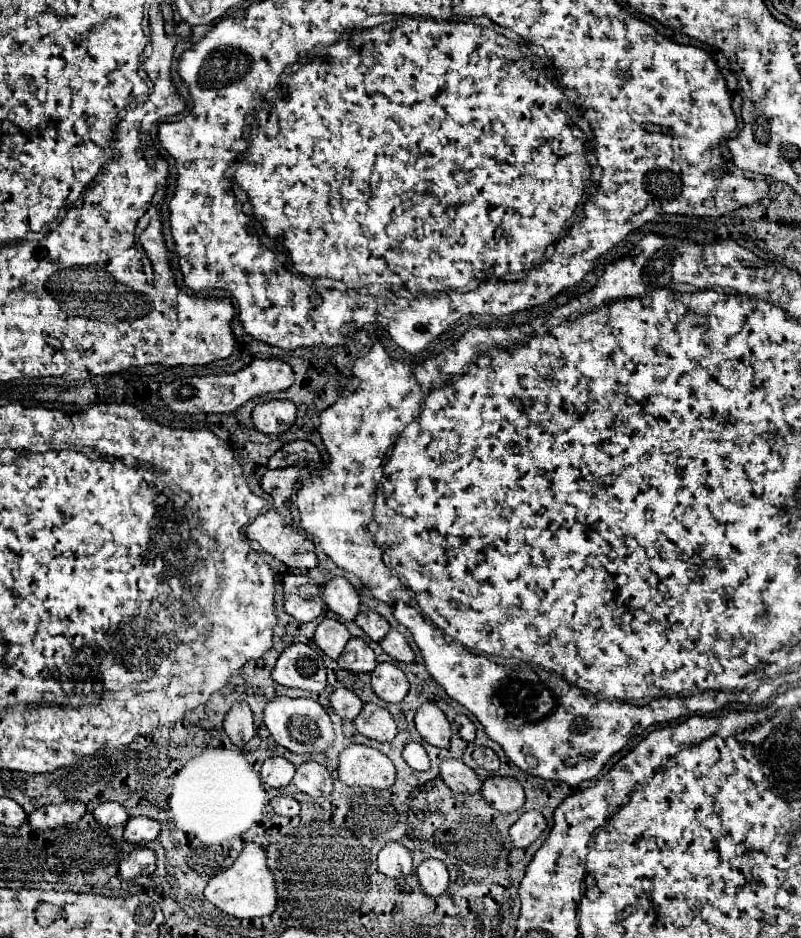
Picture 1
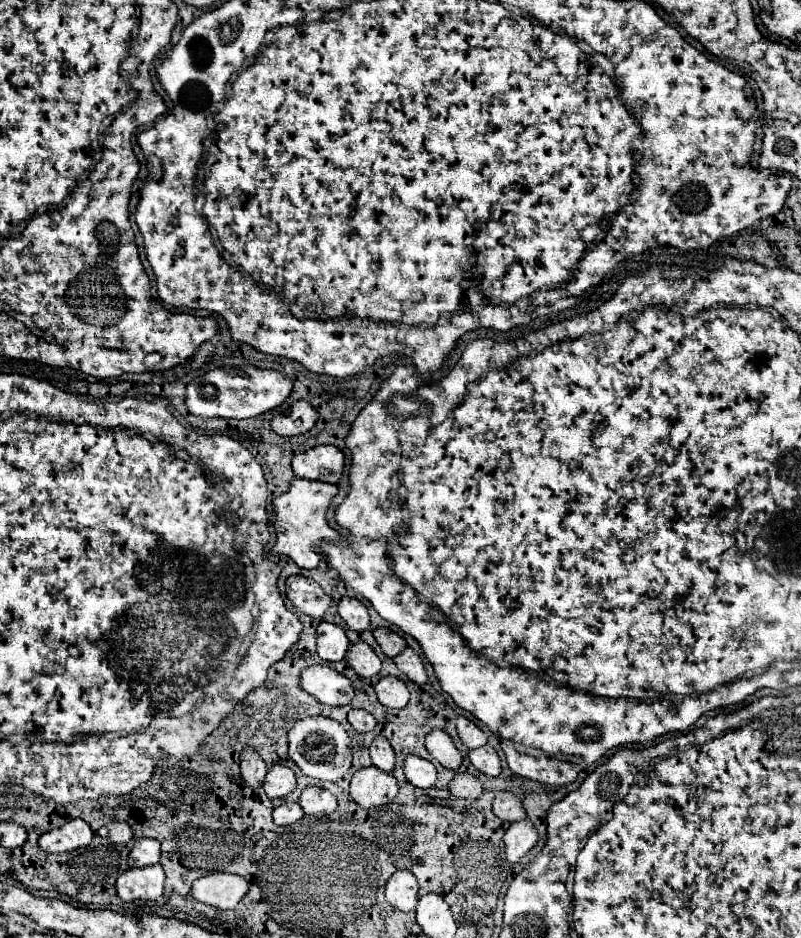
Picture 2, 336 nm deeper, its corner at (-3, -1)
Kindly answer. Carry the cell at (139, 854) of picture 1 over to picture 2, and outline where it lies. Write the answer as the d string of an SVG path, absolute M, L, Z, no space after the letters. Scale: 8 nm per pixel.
M147 865L145 869L127 869L117 879L117 895L123 901L135 899L159 899L163 895L165 871L157 865Z

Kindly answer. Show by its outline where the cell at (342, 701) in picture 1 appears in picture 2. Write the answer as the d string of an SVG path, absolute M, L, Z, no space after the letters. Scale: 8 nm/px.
M351 709L351 711L349 711L347 721L349 721L349 723L353 725L353 729L355 729L355 731L359 731L359 733L373 731L373 729L375 729L375 725L377 725L375 717L373 717L371 713L367 713L365 709Z

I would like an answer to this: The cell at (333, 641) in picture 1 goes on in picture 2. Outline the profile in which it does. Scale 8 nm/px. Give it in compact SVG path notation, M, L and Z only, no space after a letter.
M321 621L317 627L317 653L325 661L341 661L349 649L349 639L345 635L345 629Z

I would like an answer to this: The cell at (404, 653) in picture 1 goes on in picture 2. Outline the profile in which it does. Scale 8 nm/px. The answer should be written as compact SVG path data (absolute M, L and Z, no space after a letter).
M405 647L395 659L397 667L417 685L421 683L427 683L427 673L425 673L425 665L421 661L421 657L411 649L411 647Z

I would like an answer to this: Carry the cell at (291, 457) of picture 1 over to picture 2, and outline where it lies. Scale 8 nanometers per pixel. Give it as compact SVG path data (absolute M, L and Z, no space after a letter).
M317 445L293 457L293 473L301 479L337 483L343 473L345 457L333 445Z

